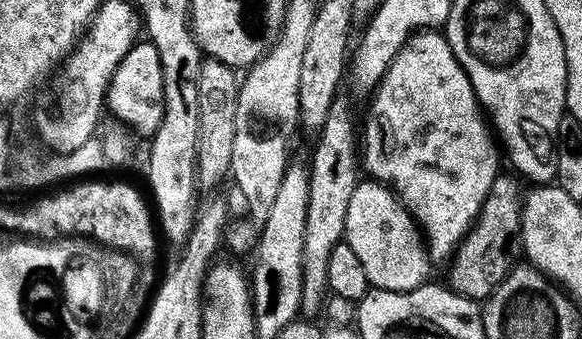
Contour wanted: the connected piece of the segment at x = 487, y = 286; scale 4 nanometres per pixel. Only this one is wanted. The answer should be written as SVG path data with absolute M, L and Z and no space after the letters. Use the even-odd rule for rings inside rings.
M502 172L498 176L495 191L486 197L481 205L481 214L457 244L457 252L447 265L448 288L478 303L484 302L486 297L493 294L495 287L503 283L515 261L512 253L513 245L515 249L521 232L523 188L521 189L520 185L522 182L512 172L509 173Z

